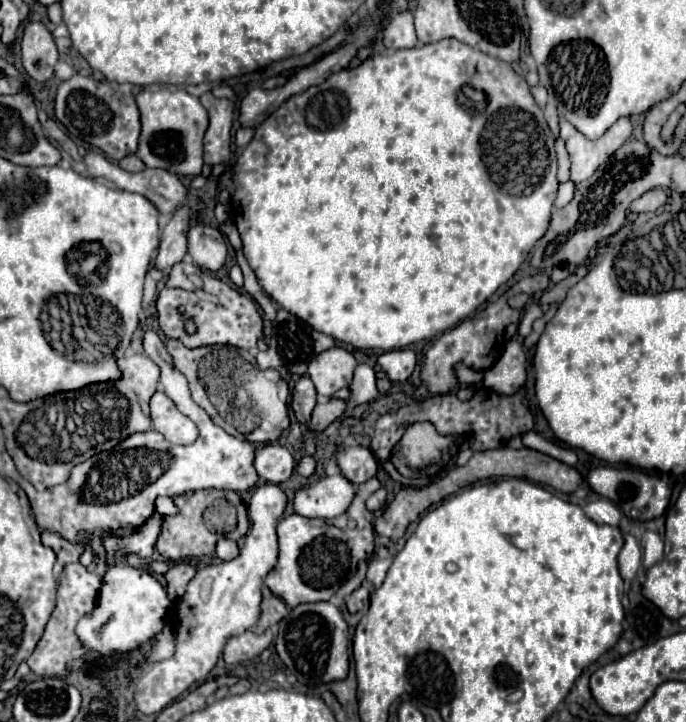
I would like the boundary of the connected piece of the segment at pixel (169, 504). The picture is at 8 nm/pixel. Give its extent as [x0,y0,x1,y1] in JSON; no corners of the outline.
[155,497,176,517]

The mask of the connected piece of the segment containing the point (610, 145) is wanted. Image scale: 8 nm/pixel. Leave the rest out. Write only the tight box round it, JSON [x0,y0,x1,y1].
[560,117,632,181]

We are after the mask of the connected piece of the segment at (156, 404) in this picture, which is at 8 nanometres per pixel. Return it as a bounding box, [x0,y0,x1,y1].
[150,391,198,445]

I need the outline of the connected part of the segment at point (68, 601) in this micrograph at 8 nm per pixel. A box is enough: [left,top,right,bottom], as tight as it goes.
[26,563,102,677]

